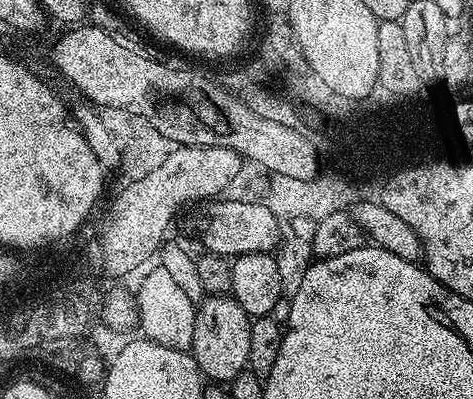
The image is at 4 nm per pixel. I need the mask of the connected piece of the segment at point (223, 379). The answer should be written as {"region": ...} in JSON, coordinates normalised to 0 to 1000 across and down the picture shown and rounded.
{"region":[[[438,739],[419,757],[408,799],[408,860],[402,887],[431,947],[446,960],[486,960],[522,925],[526,830],[533,797],[486,739]]]}

